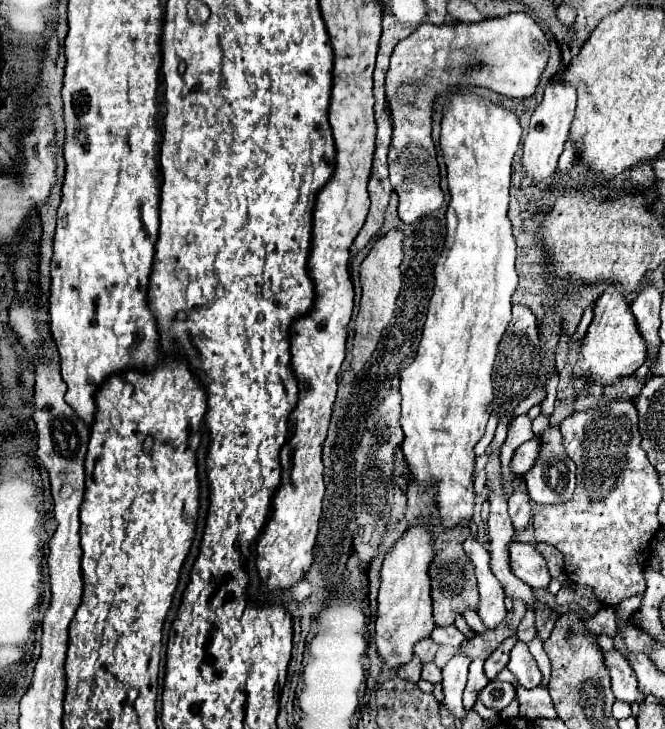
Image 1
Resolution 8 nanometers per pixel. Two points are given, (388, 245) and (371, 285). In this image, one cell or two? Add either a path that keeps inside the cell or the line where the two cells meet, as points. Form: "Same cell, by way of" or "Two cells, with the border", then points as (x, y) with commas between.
Same cell, by way of (370, 281)

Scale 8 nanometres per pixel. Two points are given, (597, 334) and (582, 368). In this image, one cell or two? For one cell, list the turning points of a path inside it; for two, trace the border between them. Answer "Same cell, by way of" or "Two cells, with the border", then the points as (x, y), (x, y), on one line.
Same cell, by way of (585, 365)

